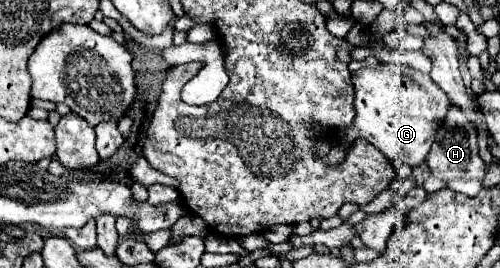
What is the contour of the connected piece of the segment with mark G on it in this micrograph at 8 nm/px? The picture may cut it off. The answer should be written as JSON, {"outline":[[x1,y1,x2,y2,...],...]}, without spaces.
{"outline":[[378,62,356,70,352,74,352,84,356,92,356,118,350,128,354,128,356,138,368,140,390,160,404,162,412,168,422,164,434,142,436,126,446,116,446,92,442,92,428,74,394,62]]}

